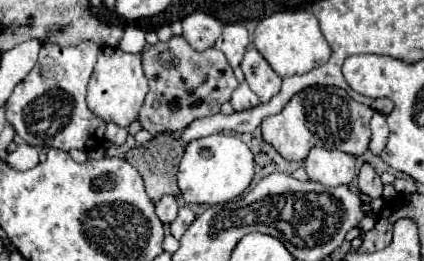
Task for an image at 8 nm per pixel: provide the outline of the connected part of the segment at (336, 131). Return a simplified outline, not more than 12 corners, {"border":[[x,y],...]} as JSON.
{"border":[[307,87],[265,117],[287,161],[311,147],[359,157],[371,107],[339,87]]}

